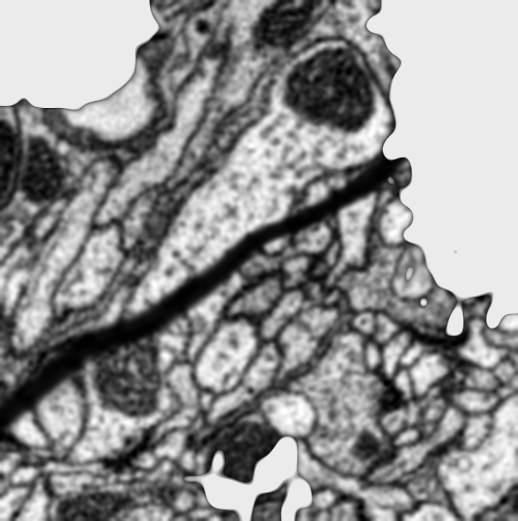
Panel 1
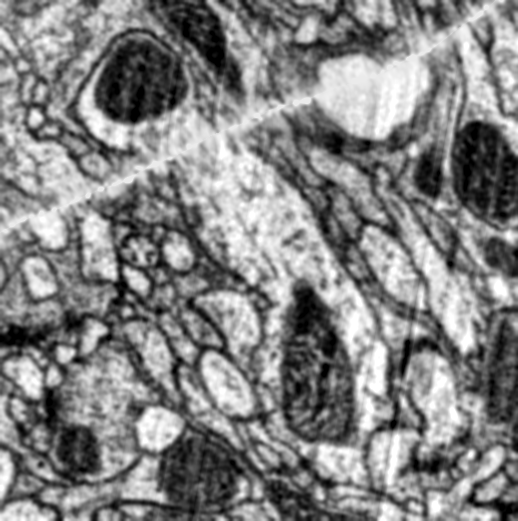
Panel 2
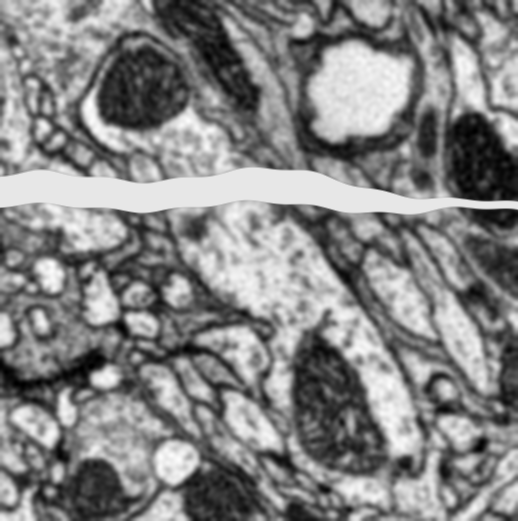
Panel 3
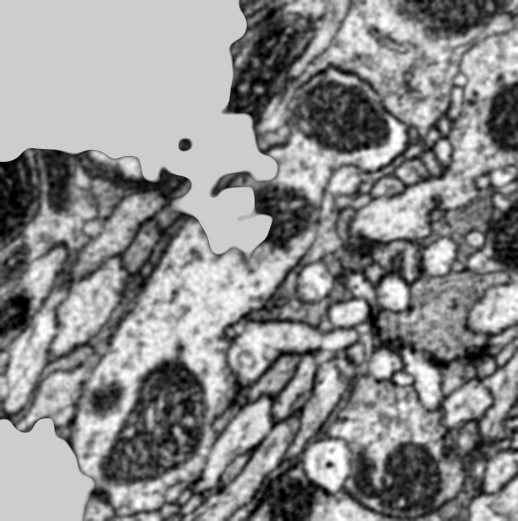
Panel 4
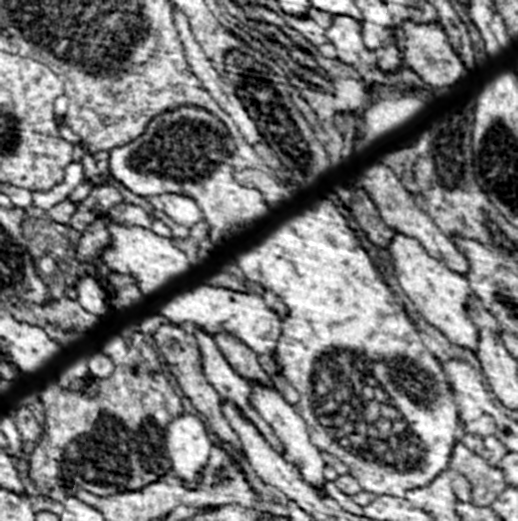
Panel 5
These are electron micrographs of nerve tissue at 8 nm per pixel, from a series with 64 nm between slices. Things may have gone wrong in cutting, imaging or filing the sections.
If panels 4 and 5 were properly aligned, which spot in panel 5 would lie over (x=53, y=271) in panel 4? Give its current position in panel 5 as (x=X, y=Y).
(x=460, y=246)

